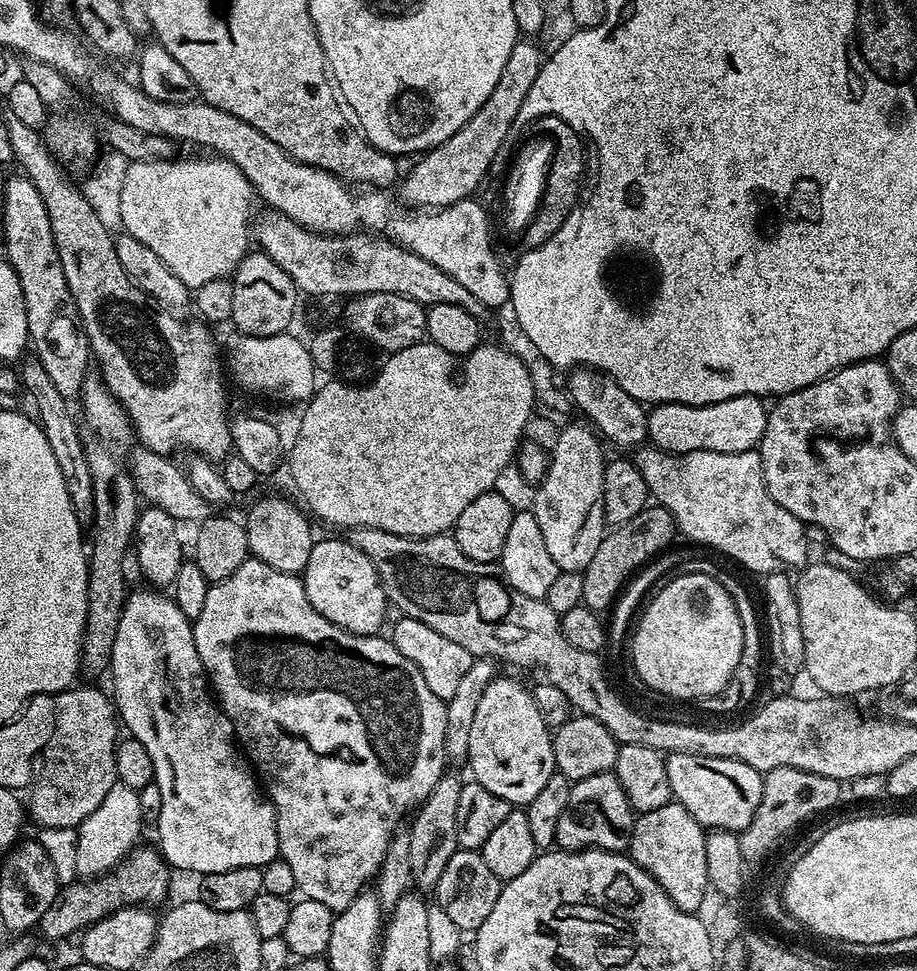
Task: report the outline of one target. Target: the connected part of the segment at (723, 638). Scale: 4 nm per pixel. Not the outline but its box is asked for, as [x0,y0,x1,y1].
[631,574,743,702]

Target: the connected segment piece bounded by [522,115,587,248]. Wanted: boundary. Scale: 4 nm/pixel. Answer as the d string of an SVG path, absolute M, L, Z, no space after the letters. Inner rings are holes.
M556 115L540 116L538 119L532 120L526 130L531 137L546 135L552 138L554 142L554 152L548 165L548 175L546 176L541 201L529 226L522 233L524 246L529 248L544 244L556 234L562 228L562 223L565 222L579 203L580 197L578 196L582 174L586 166L587 151L586 142L580 133Z

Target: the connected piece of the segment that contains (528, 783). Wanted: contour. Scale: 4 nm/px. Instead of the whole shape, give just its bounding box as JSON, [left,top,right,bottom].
[467,674,557,806]

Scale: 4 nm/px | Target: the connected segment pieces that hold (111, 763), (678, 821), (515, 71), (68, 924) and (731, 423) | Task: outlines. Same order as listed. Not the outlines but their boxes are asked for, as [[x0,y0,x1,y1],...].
[[26,686,118,829],[630,804,710,913],[399,38,545,210],[38,846,170,940],[648,395,767,455]]

